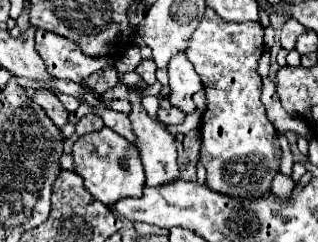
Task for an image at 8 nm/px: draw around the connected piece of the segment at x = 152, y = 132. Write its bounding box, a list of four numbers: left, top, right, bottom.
[128,85,178,187]

